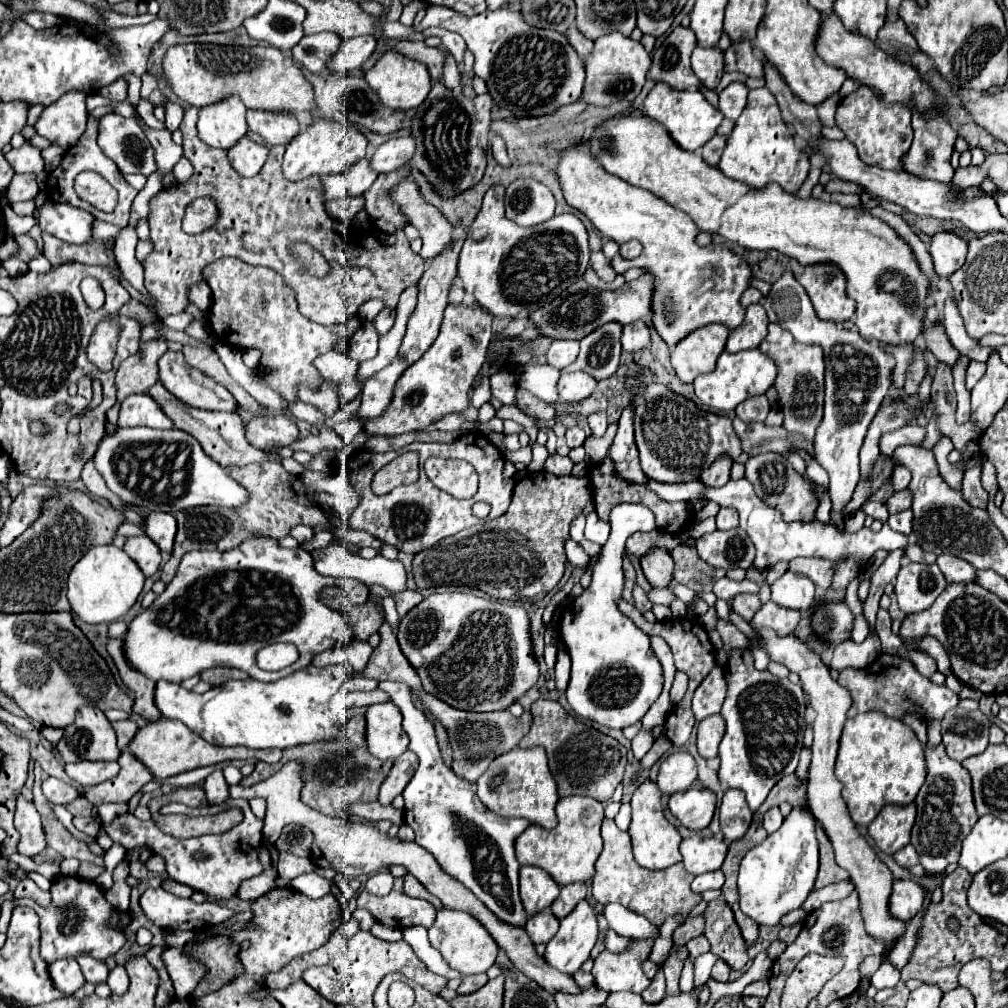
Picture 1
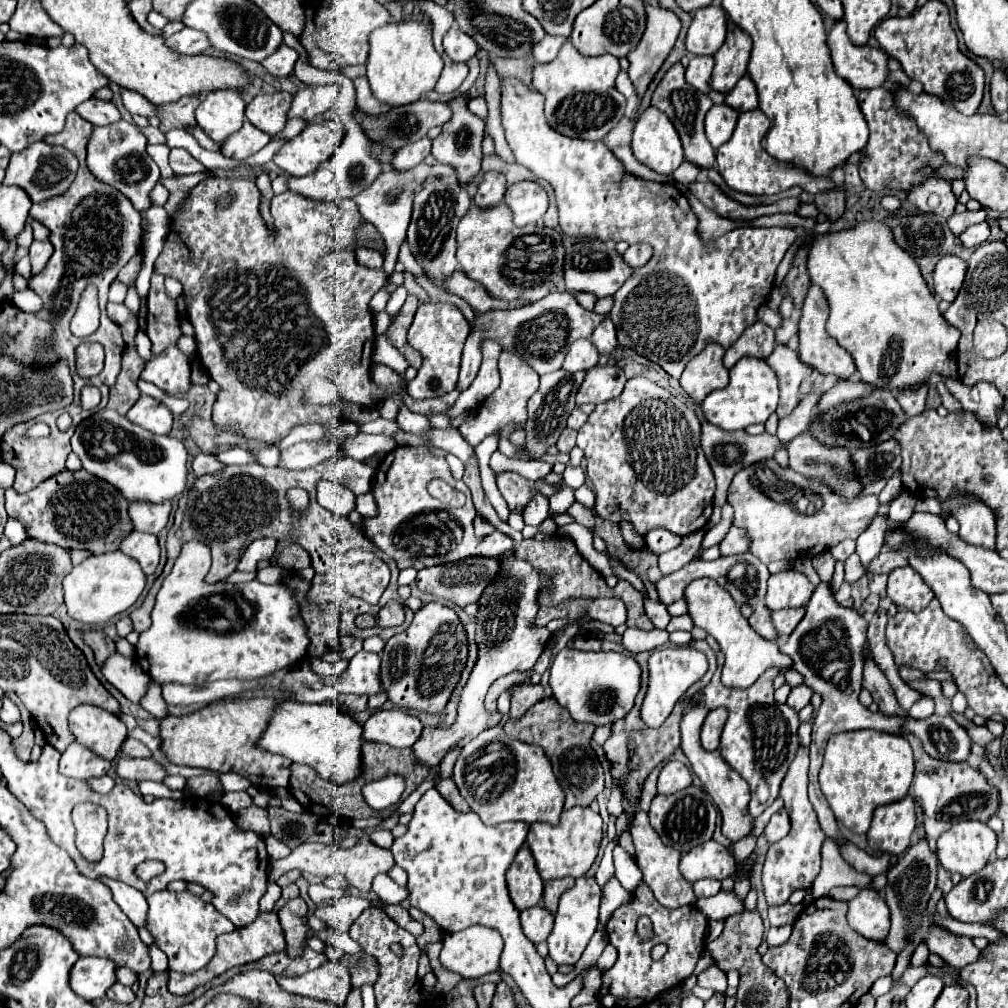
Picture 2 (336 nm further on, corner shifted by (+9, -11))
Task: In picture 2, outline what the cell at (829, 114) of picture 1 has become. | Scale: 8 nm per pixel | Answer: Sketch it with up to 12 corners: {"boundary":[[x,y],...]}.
{"boundary":[[986,209],[954,213],[948,227],[960,235],[966,227],[982,223]]}

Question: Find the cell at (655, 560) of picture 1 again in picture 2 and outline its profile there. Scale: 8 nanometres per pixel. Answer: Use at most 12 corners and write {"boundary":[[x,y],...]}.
{"boundary":[[620,521],[620,531],[632,551],[642,551],[646,539],[630,521]]}

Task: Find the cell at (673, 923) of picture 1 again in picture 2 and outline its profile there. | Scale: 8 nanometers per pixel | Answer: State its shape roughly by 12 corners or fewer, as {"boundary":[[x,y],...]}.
{"boundary":[[636,811],[630,835],[636,863],[656,901],[694,905],[678,871],[680,851],[666,847],[648,815]]}

